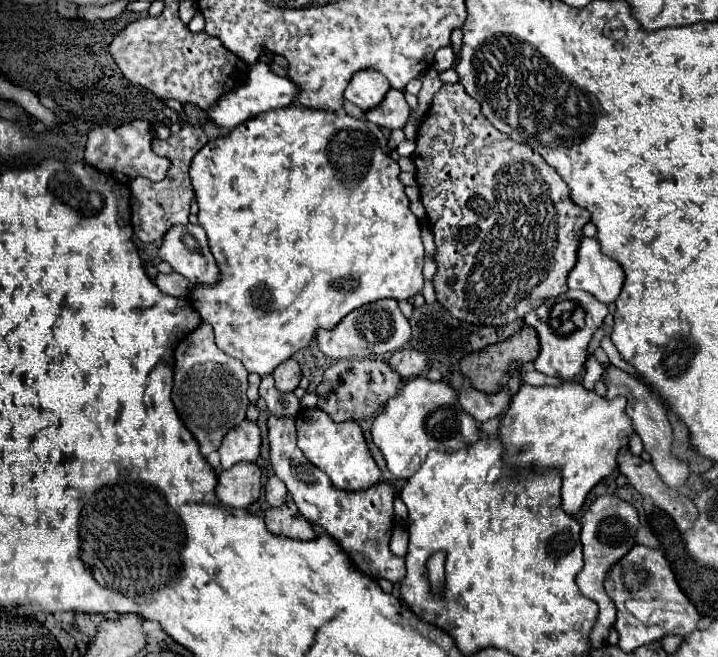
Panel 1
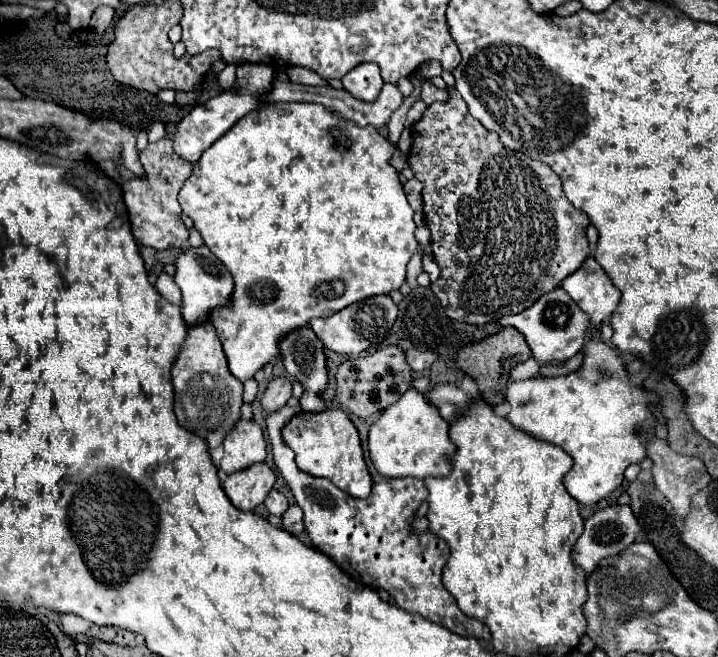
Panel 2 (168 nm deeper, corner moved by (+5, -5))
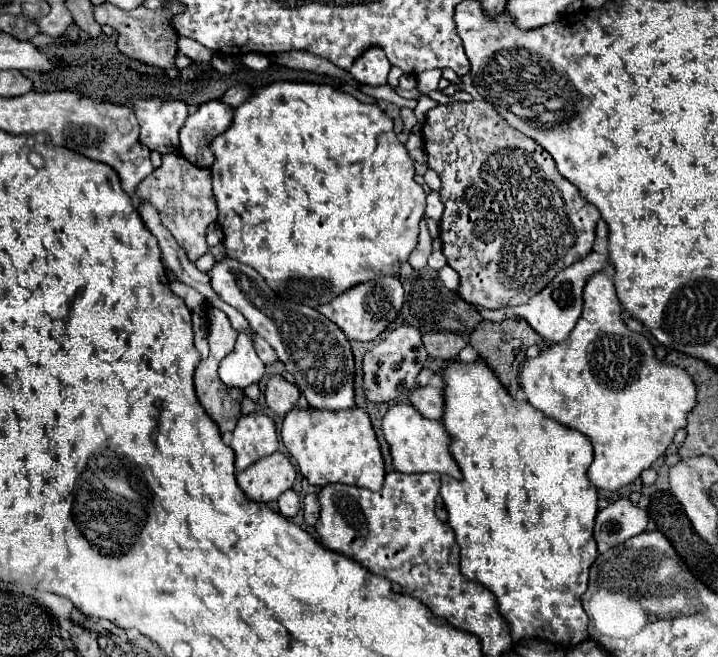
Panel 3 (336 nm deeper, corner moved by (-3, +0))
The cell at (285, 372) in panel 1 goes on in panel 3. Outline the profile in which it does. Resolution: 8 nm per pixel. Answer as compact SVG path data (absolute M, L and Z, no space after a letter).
M273 376L269 382L267 382L267 388L265 388L265 402L267 406L279 414L279 416L285 416L289 410L295 408L299 400L299 388L287 380L283 380L281 376Z

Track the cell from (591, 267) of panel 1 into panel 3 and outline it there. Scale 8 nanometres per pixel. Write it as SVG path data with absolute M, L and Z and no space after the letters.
M605 272L589 278L583 292L583 314L577 320L565 342L551 344L539 356L527 358L521 372L521 388L533 408L545 416L559 420L563 426L589 436L595 448L595 460L589 468L589 478L595 488L619 490L639 478L639 474L653 466L665 454L679 428L687 426L687 414L697 406L695 380L681 366L665 364L655 358L651 342L643 334L633 334L623 322L621 302L617 290Z

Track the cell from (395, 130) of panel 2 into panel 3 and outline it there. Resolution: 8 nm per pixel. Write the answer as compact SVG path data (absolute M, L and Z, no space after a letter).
M427 70L427 72L421 72L421 74L417 76L417 80L419 80L417 88L419 88L421 92L437 90L437 84L439 84L439 80L441 80L441 70Z

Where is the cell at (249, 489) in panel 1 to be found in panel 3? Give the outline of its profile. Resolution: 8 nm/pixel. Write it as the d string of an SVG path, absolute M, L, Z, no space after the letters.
M273 452L257 460L243 472L237 472L237 484L253 502L271 502L289 490L297 470L283 452Z

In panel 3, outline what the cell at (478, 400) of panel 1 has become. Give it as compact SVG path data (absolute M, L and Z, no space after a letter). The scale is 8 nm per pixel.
M433 386L415 388L409 394L409 402L411 406L415 406L415 410L419 410L421 416L429 420L441 420L443 416L443 390L441 388L433 388Z

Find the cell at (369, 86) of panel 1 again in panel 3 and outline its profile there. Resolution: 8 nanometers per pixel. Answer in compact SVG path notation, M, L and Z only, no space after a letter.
M371 46L353 62L353 66L349 68L349 74L361 84L383 86L387 84L389 70L391 70L391 64L385 52L379 46Z

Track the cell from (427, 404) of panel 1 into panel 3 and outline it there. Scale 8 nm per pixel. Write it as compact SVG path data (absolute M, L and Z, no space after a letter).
M393 404L383 418L383 430L385 430L385 438L391 446L391 456L393 456L395 470L405 472L405 474L437 472L437 474L449 474L457 480L463 478L457 462L449 454L449 434L445 432L441 422L423 418L409 404Z

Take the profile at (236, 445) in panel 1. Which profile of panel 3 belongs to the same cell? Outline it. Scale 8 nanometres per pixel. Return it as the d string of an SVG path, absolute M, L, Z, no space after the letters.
M261 412L241 416L231 440L231 448L235 450L235 468L245 470L259 458L273 454L277 446L275 422L269 416Z

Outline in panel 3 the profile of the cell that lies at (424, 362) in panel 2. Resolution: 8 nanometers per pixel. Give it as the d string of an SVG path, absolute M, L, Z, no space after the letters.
M453 332L423 334L423 344L425 344L425 350L431 358L441 358L441 360L457 358L459 350L467 346L465 338L461 334L453 334Z

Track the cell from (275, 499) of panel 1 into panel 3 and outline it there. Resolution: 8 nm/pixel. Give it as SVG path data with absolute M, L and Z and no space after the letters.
M287 490L279 496L279 512L285 516L285 518L293 518L297 512L299 512L299 496L295 490Z

